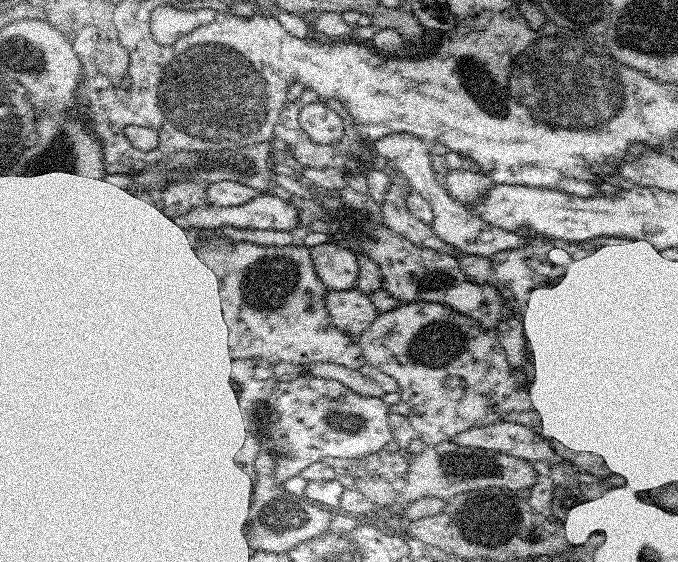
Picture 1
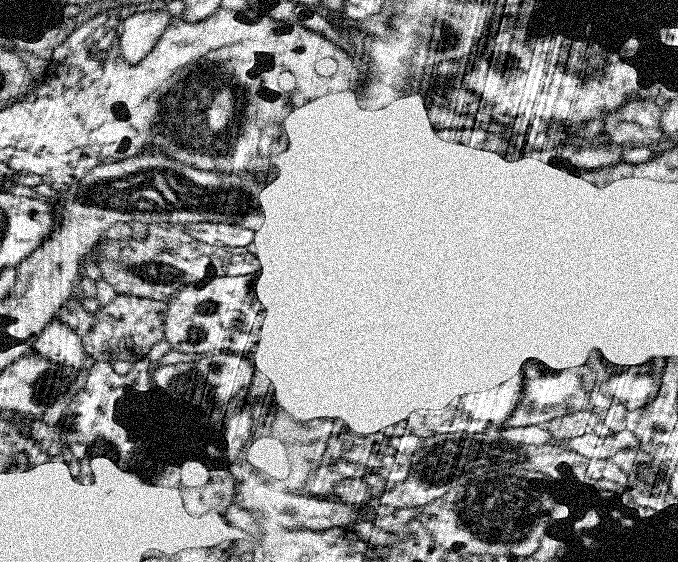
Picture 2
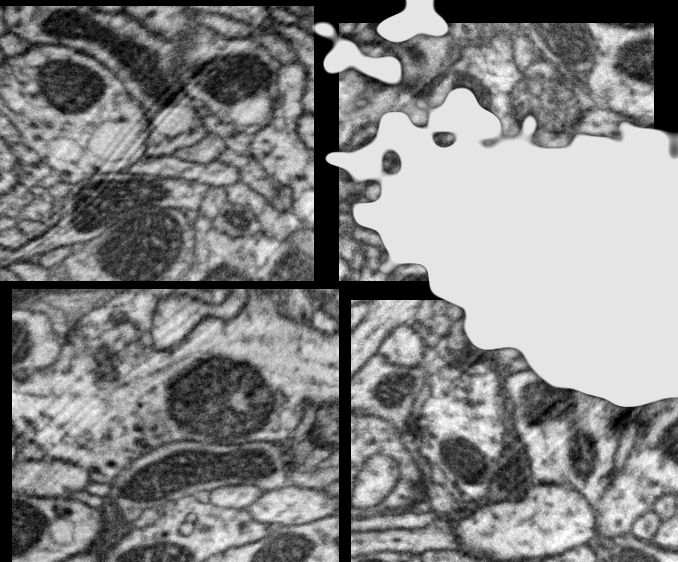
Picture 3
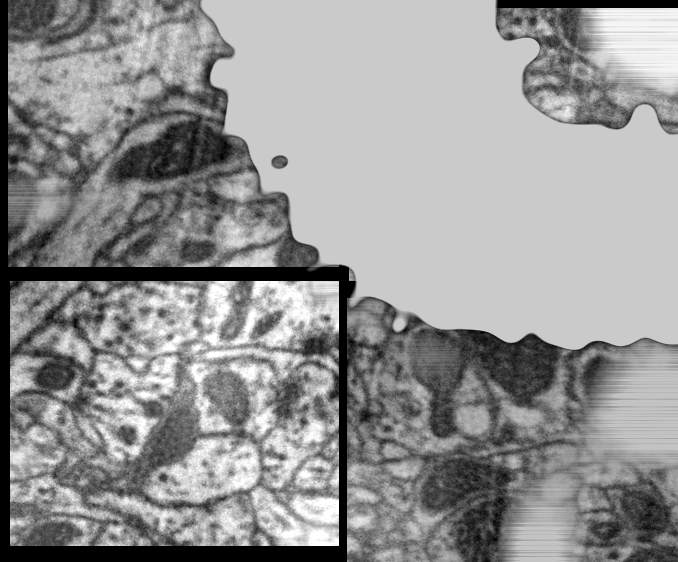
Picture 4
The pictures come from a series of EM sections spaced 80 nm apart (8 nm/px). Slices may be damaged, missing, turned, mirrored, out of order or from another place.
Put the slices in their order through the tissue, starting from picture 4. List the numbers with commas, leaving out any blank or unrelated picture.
4, 2, 3, 1

